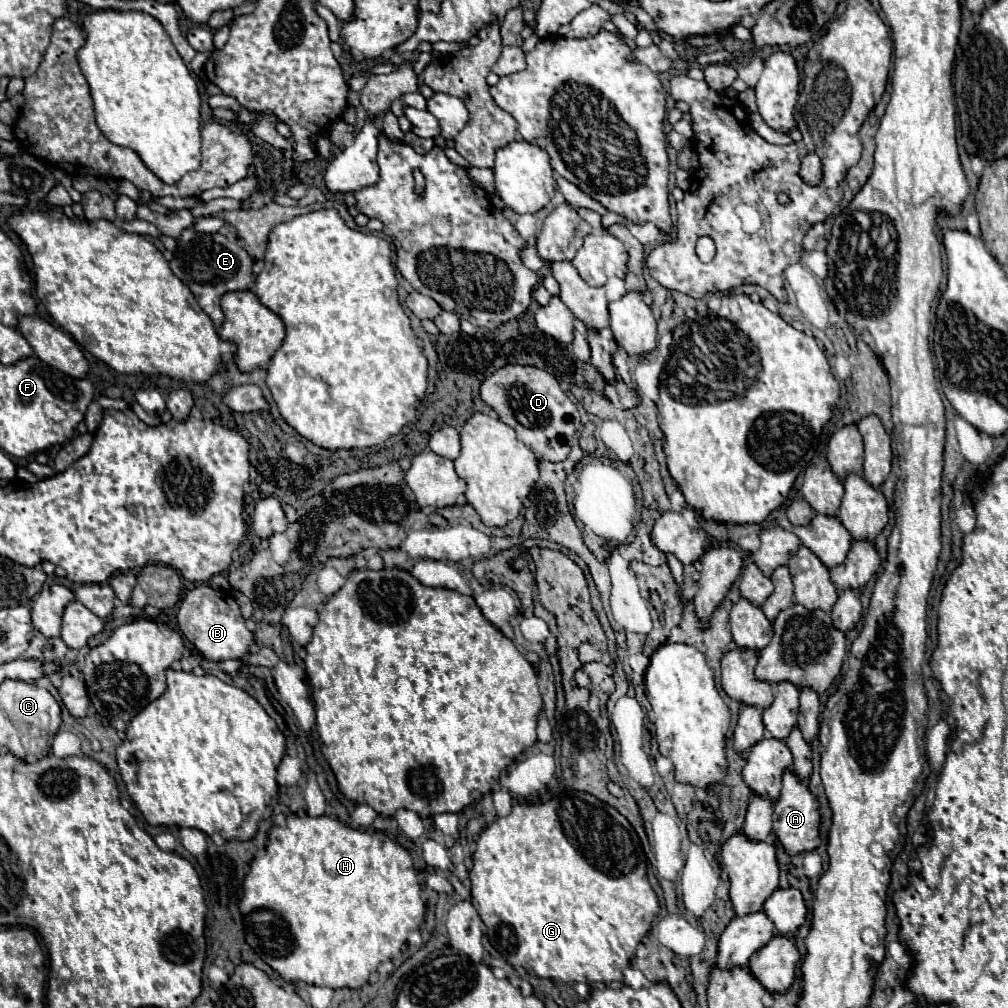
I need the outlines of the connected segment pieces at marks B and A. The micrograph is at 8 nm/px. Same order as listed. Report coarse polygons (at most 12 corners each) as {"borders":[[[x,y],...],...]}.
{"borders":[[[197,585],[181,633],[211,661],[241,659],[253,633],[235,597]],[[785,771],[773,833],[789,855],[813,851],[819,805]]]}

